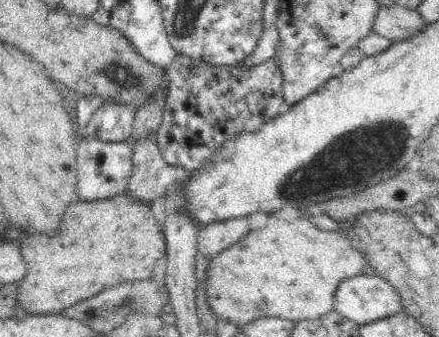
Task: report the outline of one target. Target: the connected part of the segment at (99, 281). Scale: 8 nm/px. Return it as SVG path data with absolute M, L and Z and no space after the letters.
M127 192L102 200L79 199L65 209L57 234L22 234L19 248L27 270L24 279L17 283L17 305L28 314L61 313L64 309L100 293L104 288L153 277L158 261L165 255L166 243L164 235L160 233L160 225L151 214L151 204L146 205Z

